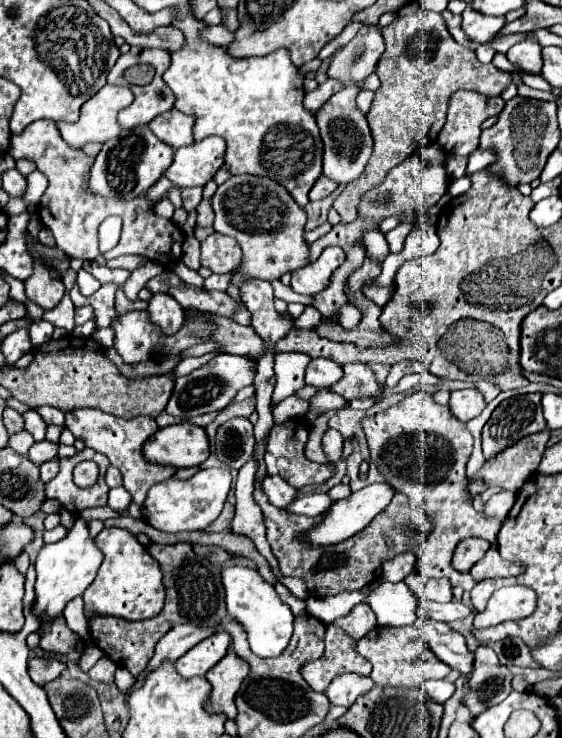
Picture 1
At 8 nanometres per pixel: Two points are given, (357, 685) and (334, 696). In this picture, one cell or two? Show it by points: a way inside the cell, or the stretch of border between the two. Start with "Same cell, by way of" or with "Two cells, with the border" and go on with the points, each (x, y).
Same cell, by way of (334, 693)

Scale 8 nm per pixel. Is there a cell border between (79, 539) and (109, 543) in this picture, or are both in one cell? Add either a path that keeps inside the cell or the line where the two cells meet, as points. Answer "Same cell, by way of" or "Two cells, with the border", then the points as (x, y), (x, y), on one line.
Two cells, with the border (80, 598), (84, 590), (96, 579), (104, 559), (104, 553), (95, 543), (95, 538)

